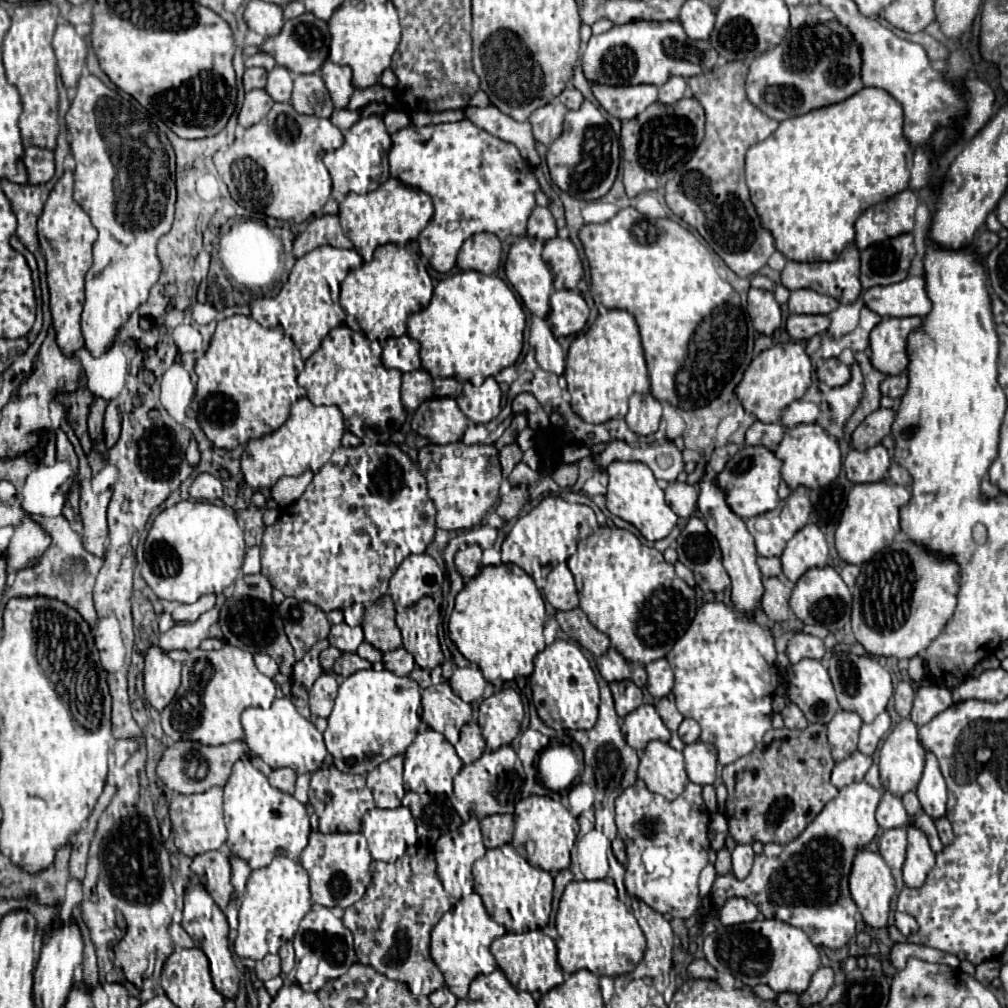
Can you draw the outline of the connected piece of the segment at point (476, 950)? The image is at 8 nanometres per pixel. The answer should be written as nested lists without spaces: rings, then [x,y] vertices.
[[[472,892],[466,898],[460,898],[440,918],[440,922],[432,930],[430,954],[432,954],[432,960],[436,962],[436,966],[440,968],[440,972],[444,974],[448,990],[456,998],[468,996],[468,986],[478,974],[490,974],[496,970],[496,960],[490,954],[490,944],[504,934],[506,934],[504,926],[500,926],[498,922],[494,922],[488,916],[488,912],[476,892]]]

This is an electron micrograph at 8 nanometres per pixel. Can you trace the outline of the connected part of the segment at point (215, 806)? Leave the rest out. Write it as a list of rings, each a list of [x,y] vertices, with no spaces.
[[[210,788],[202,794],[174,794],[170,804],[170,820],[174,832],[176,848],[194,858],[208,850],[218,850],[226,842],[226,826],[224,826],[224,812],[222,812],[222,788]]]

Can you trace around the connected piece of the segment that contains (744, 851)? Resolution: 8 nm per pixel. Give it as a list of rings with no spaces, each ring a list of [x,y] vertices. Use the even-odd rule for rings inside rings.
[[[738,844],[732,852],[732,866],[734,866],[734,876],[736,878],[746,878],[746,874],[752,868],[752,860],[754,860],[754,850],[750,844]]]

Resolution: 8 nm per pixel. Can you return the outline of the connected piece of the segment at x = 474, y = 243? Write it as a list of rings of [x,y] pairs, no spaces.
[[[480,232],[462,244],[458,254],[458,268],[492,274],[500,266],[500,258],[502,258],[500,240],[490,232]]]

